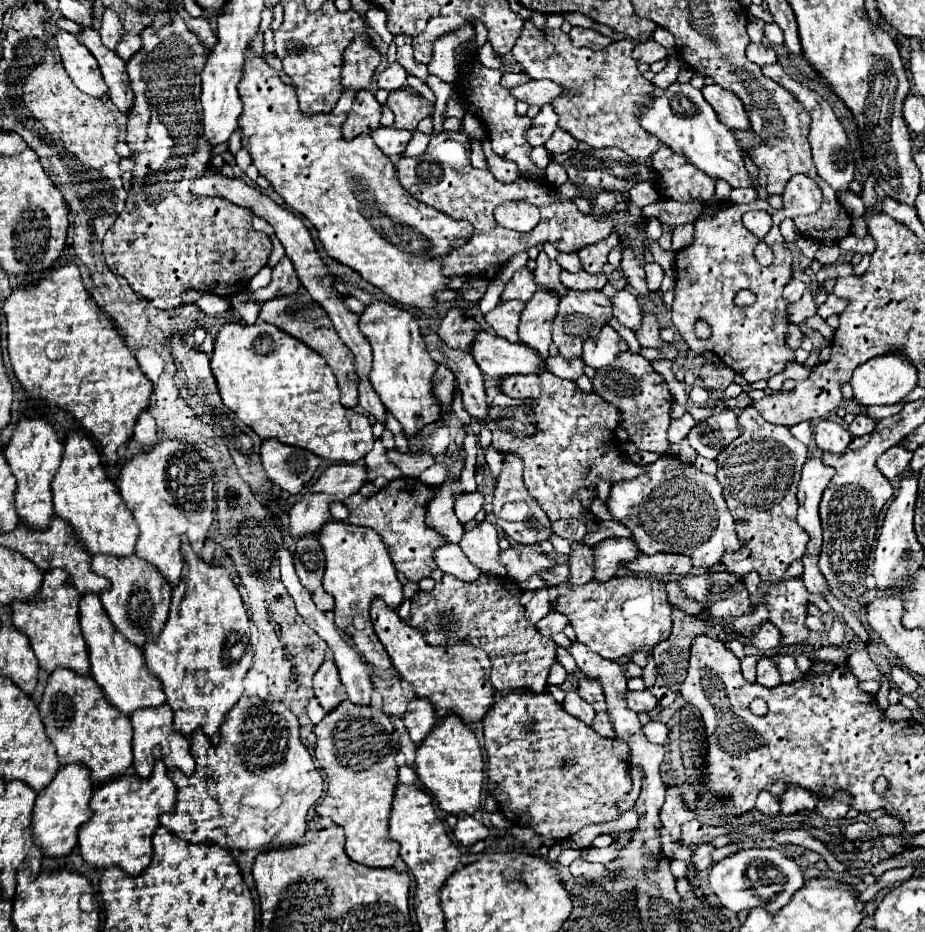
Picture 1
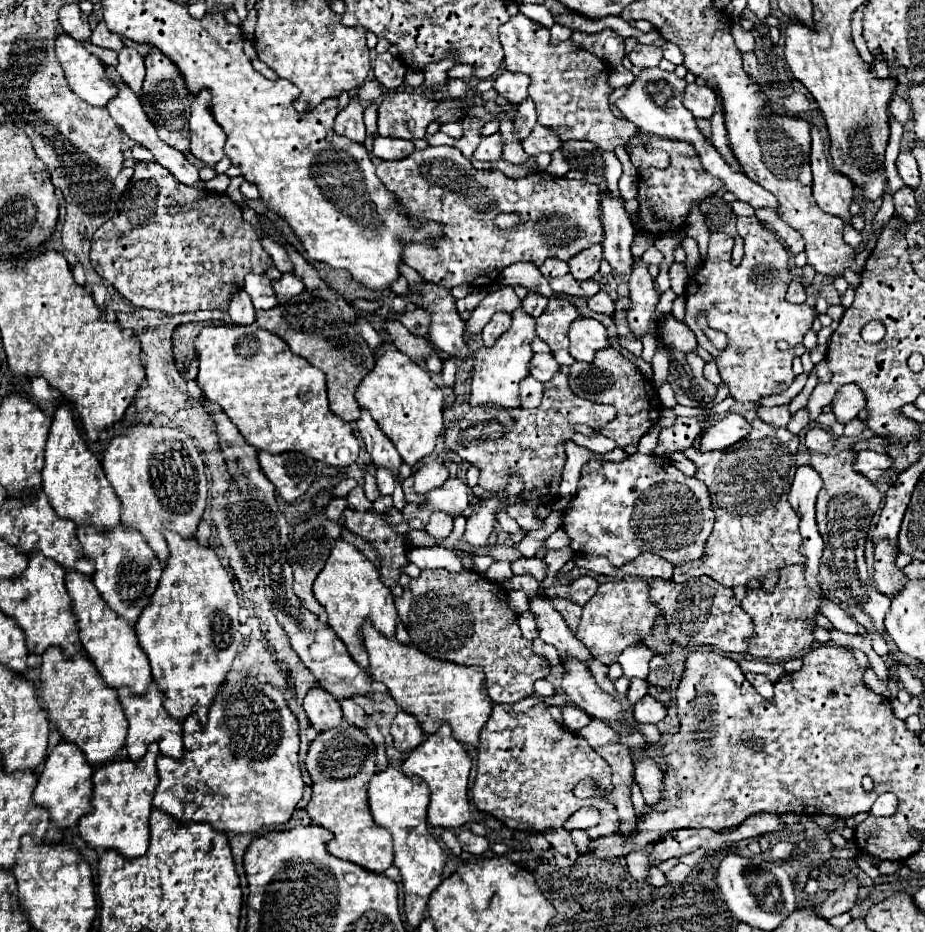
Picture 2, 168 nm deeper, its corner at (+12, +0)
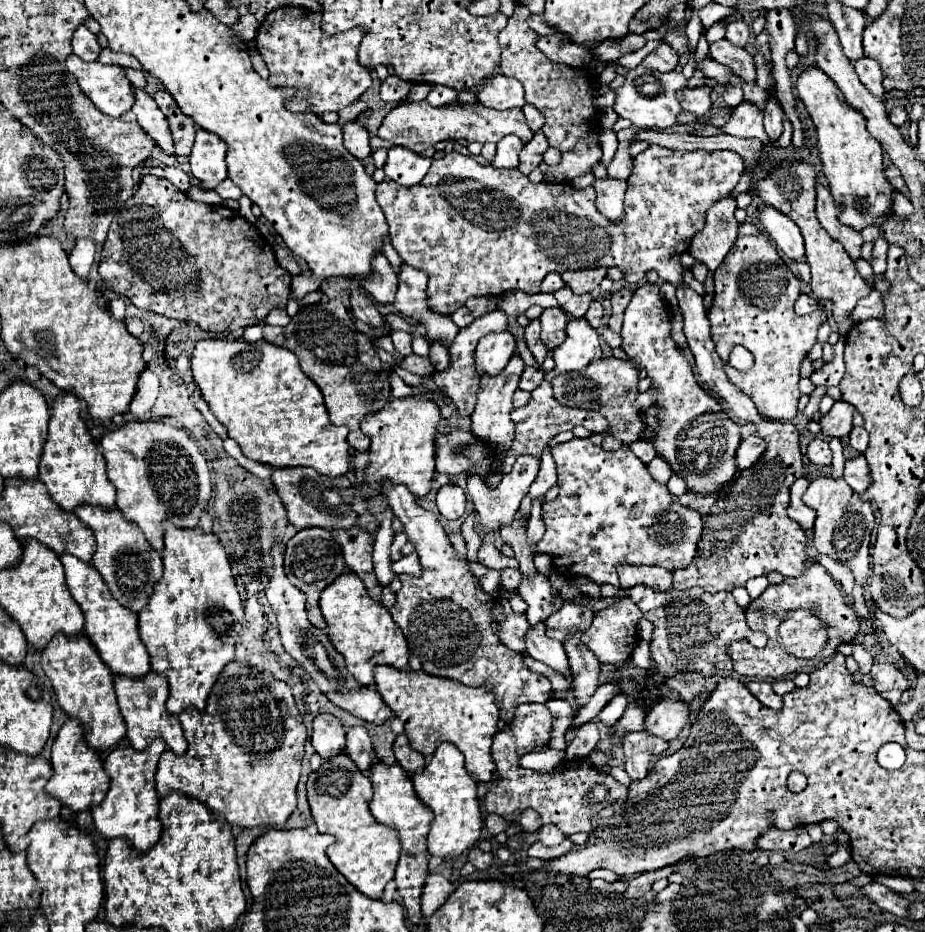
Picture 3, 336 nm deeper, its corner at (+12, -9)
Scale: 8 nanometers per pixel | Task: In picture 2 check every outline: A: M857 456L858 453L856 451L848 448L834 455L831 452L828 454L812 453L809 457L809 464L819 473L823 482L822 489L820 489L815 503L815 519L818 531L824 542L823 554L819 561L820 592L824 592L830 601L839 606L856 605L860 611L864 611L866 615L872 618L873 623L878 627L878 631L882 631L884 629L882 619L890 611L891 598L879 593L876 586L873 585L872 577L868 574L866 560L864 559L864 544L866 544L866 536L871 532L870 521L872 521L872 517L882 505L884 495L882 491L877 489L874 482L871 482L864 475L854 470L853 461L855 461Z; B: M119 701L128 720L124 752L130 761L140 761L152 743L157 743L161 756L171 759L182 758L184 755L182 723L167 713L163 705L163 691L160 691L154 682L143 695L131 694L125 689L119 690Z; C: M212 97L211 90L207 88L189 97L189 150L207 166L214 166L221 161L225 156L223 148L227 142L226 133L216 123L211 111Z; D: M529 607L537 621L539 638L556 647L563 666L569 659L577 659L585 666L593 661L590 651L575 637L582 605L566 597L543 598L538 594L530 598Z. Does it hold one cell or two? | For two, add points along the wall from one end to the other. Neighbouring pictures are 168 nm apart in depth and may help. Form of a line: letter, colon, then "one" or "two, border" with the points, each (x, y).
A: one
B: one
C: one
D: two, border (551, 598), (553, 607), (574, 632)

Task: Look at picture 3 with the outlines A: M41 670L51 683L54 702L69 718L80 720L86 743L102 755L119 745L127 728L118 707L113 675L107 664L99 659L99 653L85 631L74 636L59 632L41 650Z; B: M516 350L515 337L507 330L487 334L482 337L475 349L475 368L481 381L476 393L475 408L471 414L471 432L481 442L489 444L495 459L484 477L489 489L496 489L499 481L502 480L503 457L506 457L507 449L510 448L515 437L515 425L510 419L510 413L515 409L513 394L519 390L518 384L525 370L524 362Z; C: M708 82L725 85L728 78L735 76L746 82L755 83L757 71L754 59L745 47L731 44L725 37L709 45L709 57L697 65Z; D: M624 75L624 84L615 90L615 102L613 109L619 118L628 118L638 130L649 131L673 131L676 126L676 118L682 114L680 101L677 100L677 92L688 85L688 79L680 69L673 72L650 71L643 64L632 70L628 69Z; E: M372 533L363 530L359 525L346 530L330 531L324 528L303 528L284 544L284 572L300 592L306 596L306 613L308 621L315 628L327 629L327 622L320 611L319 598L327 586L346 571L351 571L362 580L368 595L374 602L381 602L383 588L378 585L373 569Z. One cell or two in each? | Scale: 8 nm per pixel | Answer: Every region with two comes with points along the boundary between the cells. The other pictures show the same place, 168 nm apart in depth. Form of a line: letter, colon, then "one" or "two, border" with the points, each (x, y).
A: one
B: two, border (515, 350), (506, 365), (499, 372), (495, 375), (485, 374), (481, 377)
C: two, border (709, 57), (725, 65), (735, 75)
D: one
E: two, border (334, 532), (333, 534), (340, 546), (347, 570)

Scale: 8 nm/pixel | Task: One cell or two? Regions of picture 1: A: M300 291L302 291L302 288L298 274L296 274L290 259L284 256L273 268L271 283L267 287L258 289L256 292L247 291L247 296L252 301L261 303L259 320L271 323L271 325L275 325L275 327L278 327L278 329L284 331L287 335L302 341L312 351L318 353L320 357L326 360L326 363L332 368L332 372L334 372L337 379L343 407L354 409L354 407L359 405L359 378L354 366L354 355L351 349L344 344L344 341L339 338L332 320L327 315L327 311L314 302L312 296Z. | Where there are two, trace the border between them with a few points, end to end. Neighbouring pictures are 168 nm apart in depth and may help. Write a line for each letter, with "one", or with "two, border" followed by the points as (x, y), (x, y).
A: two, border (299, 292), (296, 291), (281, 297), (276, 296), (261, 303)

